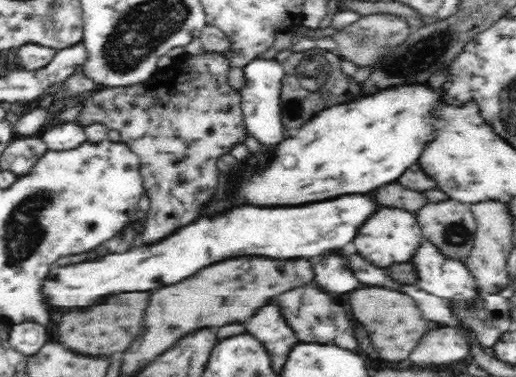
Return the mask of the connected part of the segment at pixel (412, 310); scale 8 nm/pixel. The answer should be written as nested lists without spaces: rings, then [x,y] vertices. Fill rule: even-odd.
[[[364,287],[348,295],[348,303],[352,307],[354,317],[366,327],[370,333],[374,349],[382,359],[388,361],[404,361],[412,353],[412,349],[420,343],[426,333],[428,321],[422,317],[416,301],[400,291],[392,291],[386,287]]]

